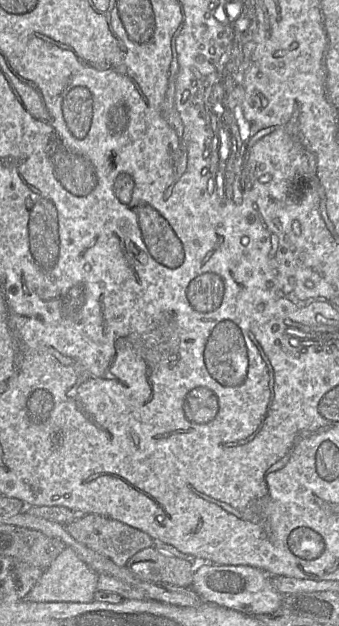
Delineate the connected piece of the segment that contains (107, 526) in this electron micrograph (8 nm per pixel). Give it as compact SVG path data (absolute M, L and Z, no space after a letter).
M99 514L78 515L65 526L66 531L79 543L112 560L117 566L126 566L137 552L154 546L155 541L145 532L118 520Z

